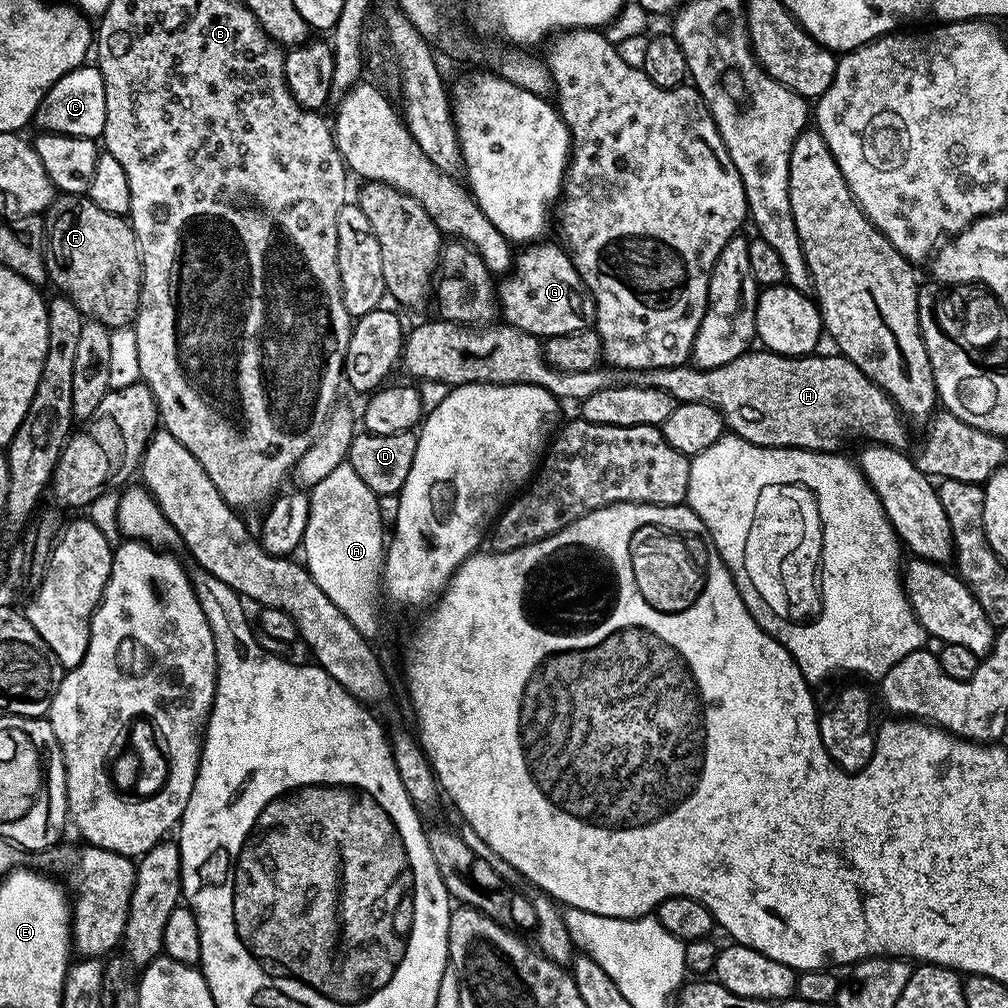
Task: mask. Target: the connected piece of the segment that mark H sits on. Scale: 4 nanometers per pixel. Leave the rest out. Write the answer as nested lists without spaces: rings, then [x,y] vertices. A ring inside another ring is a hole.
[[[433,318],[425,324],[420,324],[416,329],[407,333],[404,350],[402,353],[402,368],[405,368],[411,379],[429,380],[432,384],[444,384],[443,386],[455,386],[458,384],[533,384],[534,386],[542,386],[548,393],[561,402],[567,400],[576,400],[575,402],[583,402],[586,398],[590,398],[590,394],[598,394],[598,390],[606,390],[614,386],[634,386],[635,388],[653,388],[654,390],[662,390],[666,394],[670,394],[672,399],[685,404],[686,402],[702,402],[716,408],[724,415],[724,423],[730,429],[731,435],[741,436],[746,442],[757,444],[758,446],[766,446],[767,448],[805,448],[811,452],[836,452],[839,444],[843,440],[868,440],[869,445],[883,444],[885,448],[907,449],[908,444],[908,428],[905,417],[902,415],[896,403],[886,395],[882,389],[874,383],[870,378],[866,378],[866,374],[862,374],[862,370],[858,370],[858,366],[854,366],[854,362],[850,362],[846,357],[833,354],[833,356],[820,356],[821,354],[813,354],[811,356],[783,356],[777,352],[769,352],[767,350],[749,350],[741,354],[738,358],[734,358],[734,362],[726,362],[726,366],[718,366],[717,368],[697,368],[688,364],[679,364],[676,368],[651,368],[650,370],[630,370],[629,368],[614,368],[608,366],[597,366],[590,370],[578,370],[577,372],[563,372],[557,368],[551,368],[548,365],[548,359],[544,356],[544,346],[541,337],[530,334],[526,330],[518,330],[513,324],[507,322],[493,322],[487,326],[454,326],[448,320]]]

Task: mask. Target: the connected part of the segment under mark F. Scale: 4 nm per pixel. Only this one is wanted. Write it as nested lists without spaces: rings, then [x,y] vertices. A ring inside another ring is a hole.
[[[57,195],[57,198],[43,217],[44,222],[44,261],[48,267],[48,280],[56,287],[57,293],[71,298],[74,306],[88,319],[104,324],[109,330],[124,328],[133,323],[136,309],[142,299],[140,283],[144,271],[140,265],[140,247],[131,223],[123,216],[115,216],[102,206],[94,203],[88,195]]]

